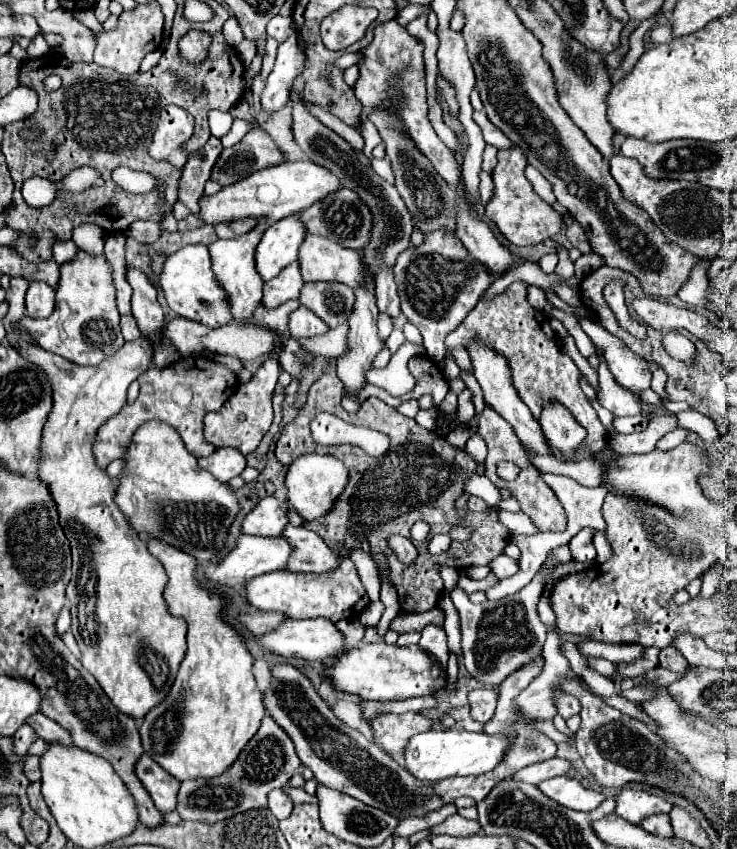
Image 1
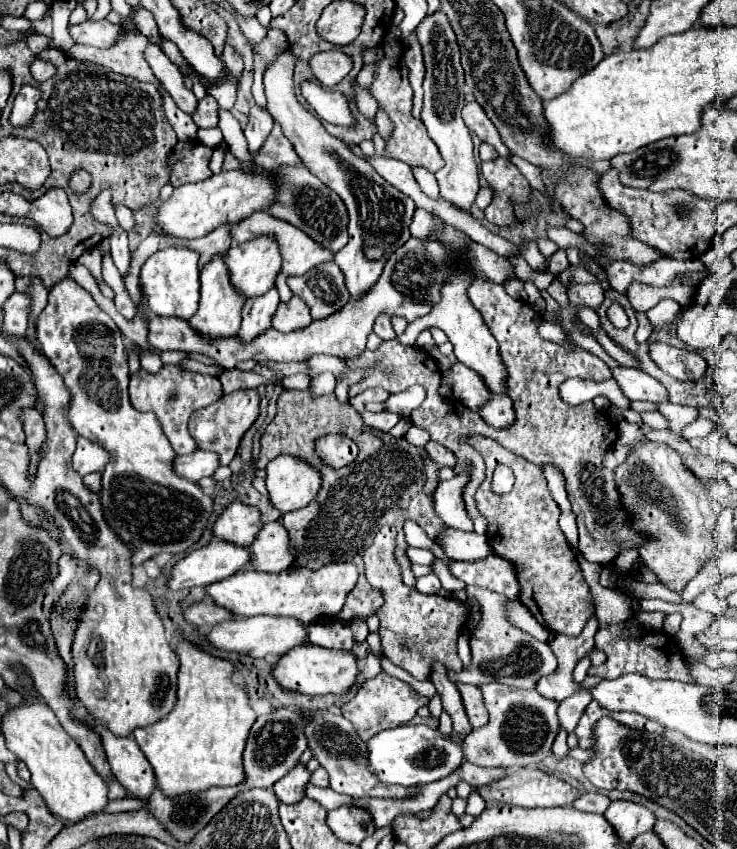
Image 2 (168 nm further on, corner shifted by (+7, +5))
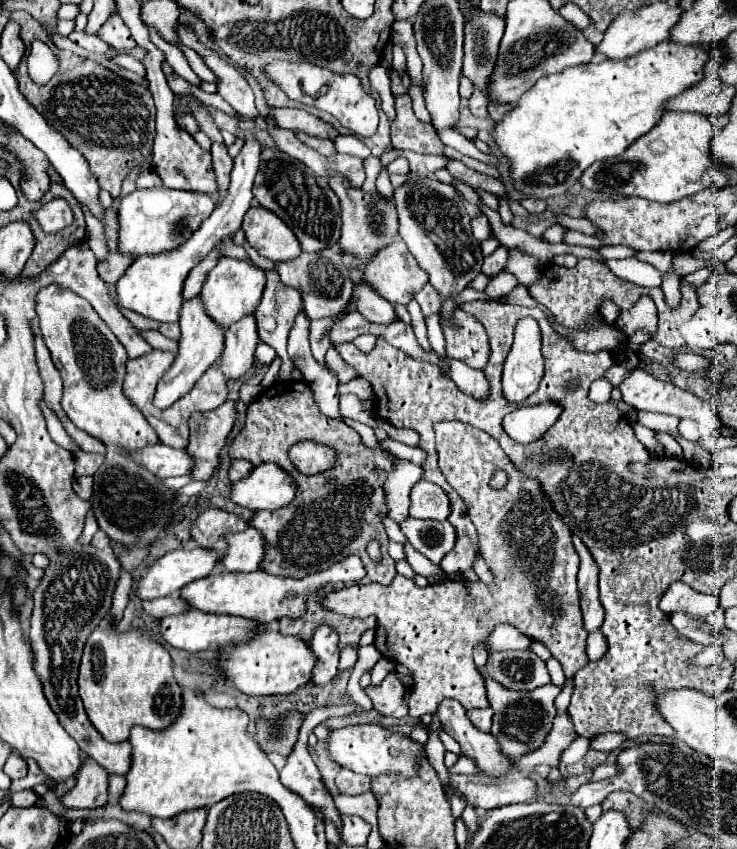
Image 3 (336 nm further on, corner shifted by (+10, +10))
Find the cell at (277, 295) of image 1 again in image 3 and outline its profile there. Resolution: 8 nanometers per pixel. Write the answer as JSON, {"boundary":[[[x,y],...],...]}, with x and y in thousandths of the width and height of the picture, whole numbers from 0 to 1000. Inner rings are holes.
{"boundary":[[[343,369],[332,371],[308,388],[305,411],[300,425],[294,428],[297,435],[305,439],[308,449],[319,449],[338,437],[338,432],[343,430],[343,416],[349,404],[351,404],[351,395]]]}

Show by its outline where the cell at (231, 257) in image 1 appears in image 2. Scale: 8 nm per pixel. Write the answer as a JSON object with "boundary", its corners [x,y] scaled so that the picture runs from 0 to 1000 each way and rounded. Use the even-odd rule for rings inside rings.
{"boundary":[[[293,302],[285,311],[277,313],[271,323],[271,358],[266,372],[255,377],[258,386],[282,400],[320,396],[326,389],[326,365],[331,360],[331,351],[318,342],[309,327],[309,316],[304,311],[304,302]]]}

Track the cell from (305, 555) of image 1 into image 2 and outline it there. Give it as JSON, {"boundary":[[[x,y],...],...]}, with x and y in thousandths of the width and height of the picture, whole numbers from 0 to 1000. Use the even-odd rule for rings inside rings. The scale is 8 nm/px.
{"boundary":[[[366,615],[358,617],[347,629],[347,636],[339,643],[339,662],[336,667],[350,674],[383,674],[388,671],[399,655],[391,648],[391,627],[383,617]]]}

